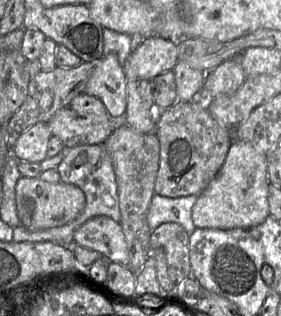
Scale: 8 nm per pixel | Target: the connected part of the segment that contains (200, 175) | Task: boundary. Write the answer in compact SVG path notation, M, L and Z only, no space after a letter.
M176 101L170 108L155 116L155 128L159 141L159 168L154 182L154 192L157 195L177 198L188 195L199 195L216 176L222 167L229 147L231 137L227 128L222 128L200 101Z

